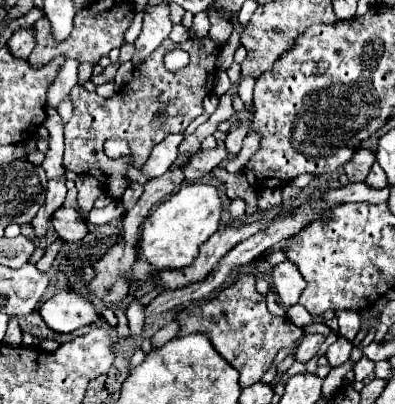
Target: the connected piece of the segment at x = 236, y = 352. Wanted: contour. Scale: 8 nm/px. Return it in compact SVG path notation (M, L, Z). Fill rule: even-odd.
M242 274L236 282L224 288L214 300L202 306L188 306L178 314L180 330L176 336L194 332L206 334L222 358L226 358L240 372L240 388L248 388L262 380L280 348L286 348L302 338L302 330L286 318L272 316L266 308L266 298L254 288L254 274Z

